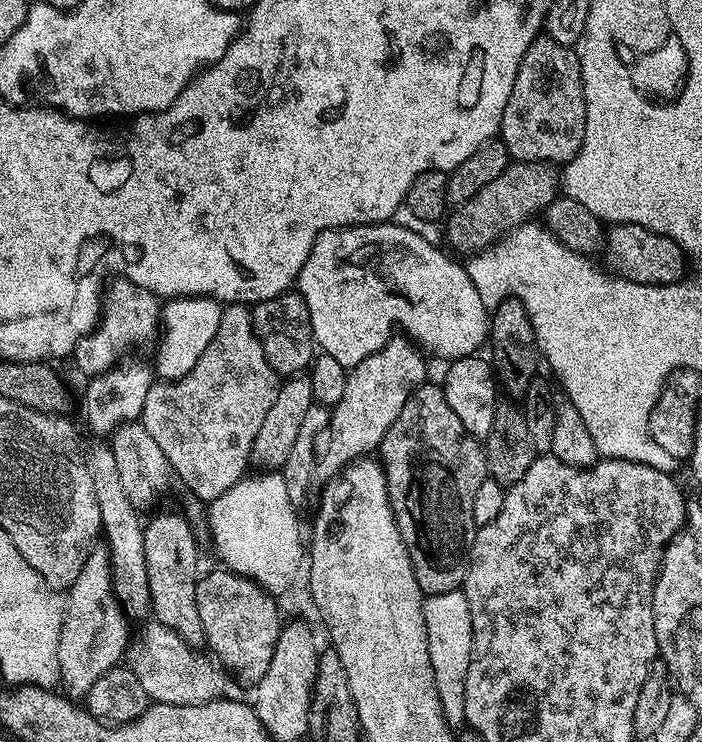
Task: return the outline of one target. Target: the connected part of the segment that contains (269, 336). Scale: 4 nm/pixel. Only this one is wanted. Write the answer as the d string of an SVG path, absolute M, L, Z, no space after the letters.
M289 290L281 296L260 301L252 308L252 325L277 377L287 378L307 373L314 359L314 341L310 310L306 310L306 302L301 298L299 291Z

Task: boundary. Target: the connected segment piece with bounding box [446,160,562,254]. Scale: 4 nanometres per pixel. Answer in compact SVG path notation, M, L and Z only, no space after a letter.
M525 160L509 163L508 168L502 170L502 174L498 174L498 178L494 178L494 182L489 182L487 186L482 186L482 190L478 190L478 194L474 194L474 198L470 198L465 204L459 205L447 217L446 244L447 240L449 244L447 244L447 247L453 253L475 254L483 252L484 249L491 248L503 236L514 231L519 224L527 224L533 218L539 217L544 209L550 207L558 199L561 192L562 176L553 165L546 162L526 162Z

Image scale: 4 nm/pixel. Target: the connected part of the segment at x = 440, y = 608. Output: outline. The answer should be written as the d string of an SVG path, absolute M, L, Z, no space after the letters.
M457 590L447 592L446 594L434 594L433 596L425 596L424 598L424 617L426 618L426 638L430 646L430 662L434 666L434 682L438 686L438 698L442 702L442 710L445 716L449 718L463 718L466 714L466 670L470 670L470 662L472 661L472 611L466 602L463 591Z

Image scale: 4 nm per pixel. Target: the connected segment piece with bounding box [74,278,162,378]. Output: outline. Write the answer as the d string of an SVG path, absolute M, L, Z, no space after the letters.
M116 278L105 287L102 293L102 307L100 309L100 323L87 332L76 344L74 361L85 372L85 377L91 378L101 376L108 369L117 367L129 355L131 348L140 348L143 344L148 344L157 339L162 332L162 300L155 296L150 290L138 286L134 282L123 278Z

